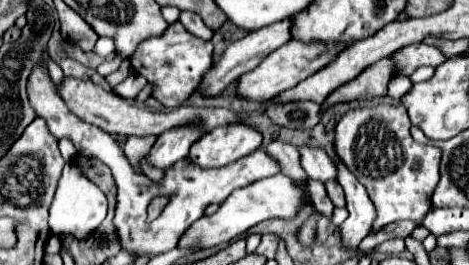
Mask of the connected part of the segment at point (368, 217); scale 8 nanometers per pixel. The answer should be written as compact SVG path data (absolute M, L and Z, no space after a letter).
M333 143L325 145L325 151L337 165L337 181L345 189L345 197L347 197L349 217L341 225L343 245L349 249L355 249L361 243L361 239L367 237L371 223L375 221L375 207L371 207L371 199L369 199L365 187L355 179L355 175L351 171L347 171L343 161L337 157L335 145Z

